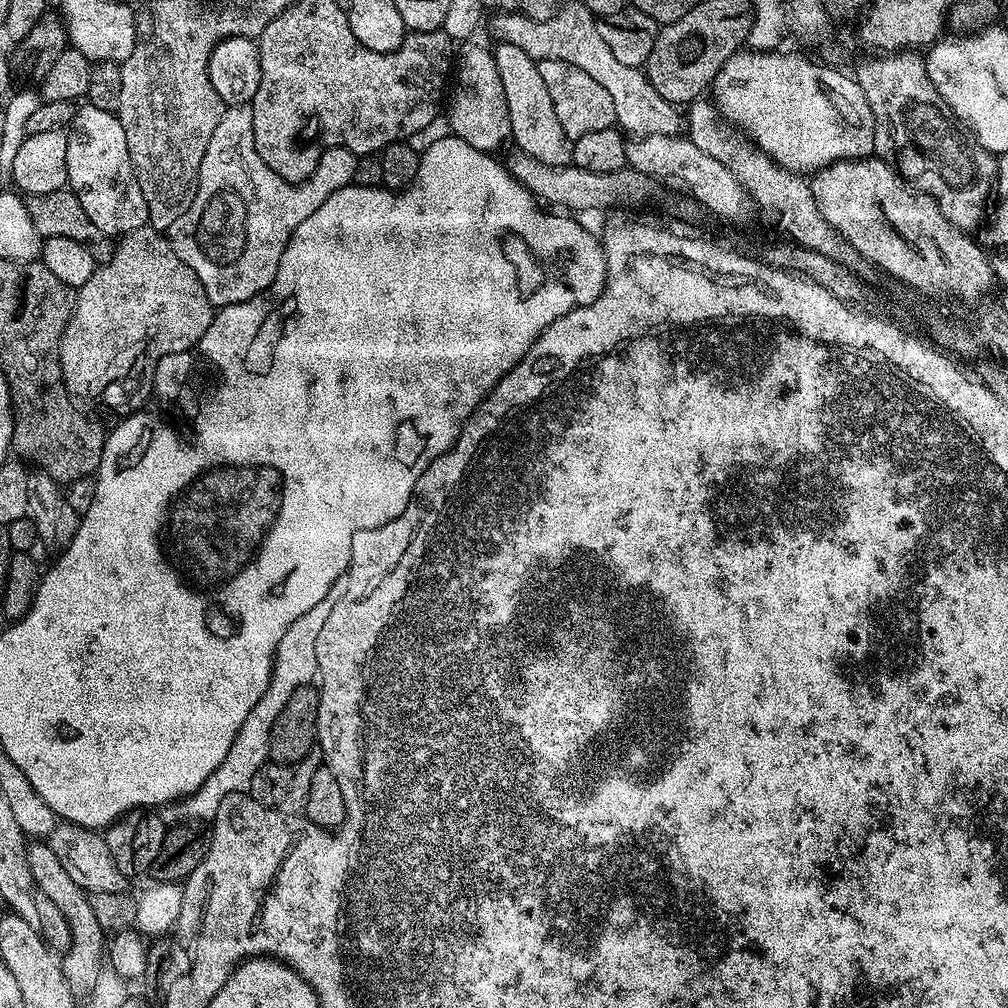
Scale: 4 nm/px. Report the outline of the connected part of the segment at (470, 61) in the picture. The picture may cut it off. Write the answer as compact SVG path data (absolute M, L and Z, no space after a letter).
M468 40L459 47L456 56L456 79L458 78L458 86L453 98L451 95L450 104L452 100L452 106L448 109L448 115L453 135L456 135L462 141L469 142L470 146L474 146L475 149L494 152L504 142L506 144L511 137L509 110L506 106L506 96L502 89L502 78L499 77L496 57L490 48L486 49L475 42L474 40Z

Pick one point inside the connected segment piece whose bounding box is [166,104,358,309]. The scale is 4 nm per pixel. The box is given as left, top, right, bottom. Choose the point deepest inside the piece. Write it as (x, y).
(233, 235)

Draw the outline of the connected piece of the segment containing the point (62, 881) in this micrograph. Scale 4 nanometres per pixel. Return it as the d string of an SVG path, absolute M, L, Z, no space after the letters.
M32 842L28 845L28 862L30 874L33 875L35 887L54 906L58 906L62 918L66 918L66 926L70 928L70 944L67 952L62 956L62 967L64 970L65 981L69 984L69 990L76 998L83 997L85 994L94 990L94 982L98 978L102 961L106 956L106 930L98 922L94 915L94 906L90 906L88 901L89 893L84 891L74 878L70 878L69 872L62 866L58 854L47 842Z

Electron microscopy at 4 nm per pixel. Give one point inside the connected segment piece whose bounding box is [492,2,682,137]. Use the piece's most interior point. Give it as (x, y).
(571, 35)

